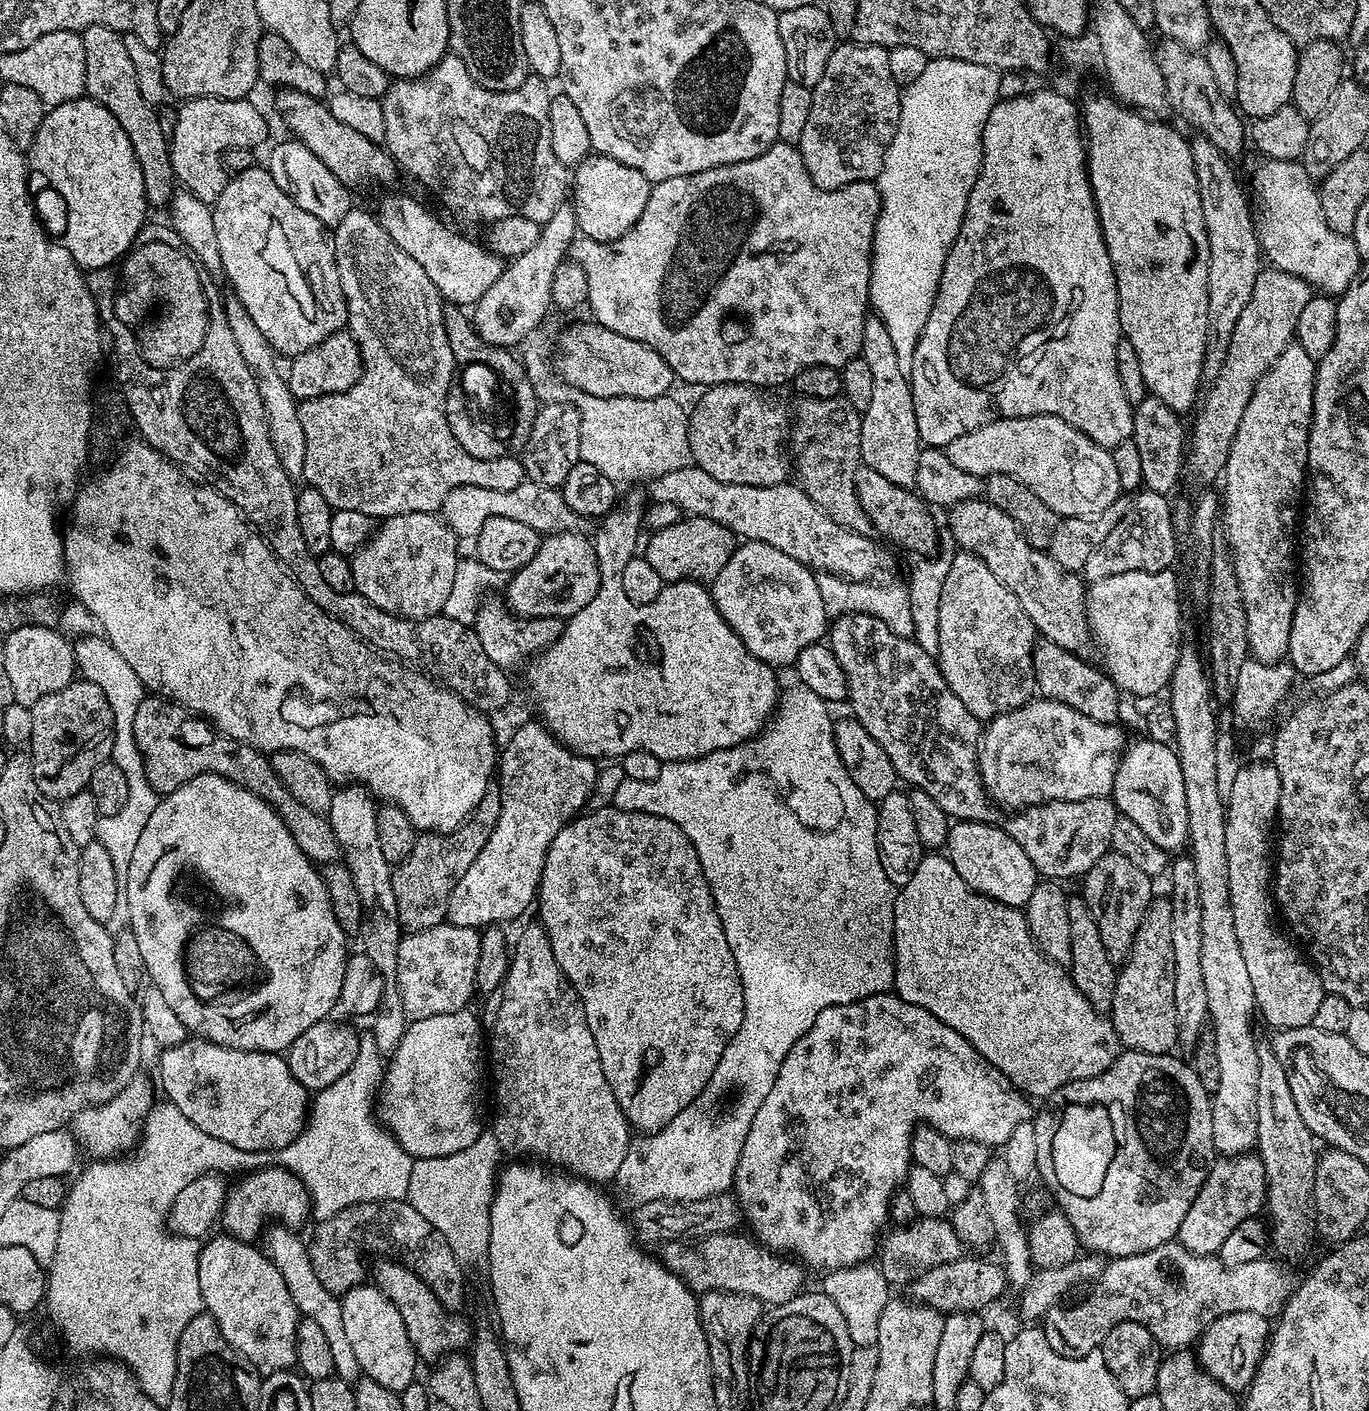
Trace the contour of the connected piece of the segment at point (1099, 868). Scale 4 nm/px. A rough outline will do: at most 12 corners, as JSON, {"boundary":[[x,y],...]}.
{"boundary":[[1108,851],[1082,878],[1102,946],[1120,966],[1153,877]]}

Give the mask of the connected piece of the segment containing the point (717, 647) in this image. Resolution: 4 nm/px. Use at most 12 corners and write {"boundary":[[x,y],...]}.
{"boundary":[[693,579],[620,595],[599,590],[527,665],[571,752],[699,760],[760,735],[777,673]]}

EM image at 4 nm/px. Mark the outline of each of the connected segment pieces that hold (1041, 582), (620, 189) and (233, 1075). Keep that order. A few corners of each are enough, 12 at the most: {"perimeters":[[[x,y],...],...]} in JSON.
{"perimeters":[[[987,499],[947,509],[956,548],[1043,639],[1084,654],[1086,584]],[[609,156],[575,165],[570,203],[581,237],[622,238],[650,182]],[[189,1038],[159,1053],[167,1103],[247,1152],[303,1130],[279,1052]]]}

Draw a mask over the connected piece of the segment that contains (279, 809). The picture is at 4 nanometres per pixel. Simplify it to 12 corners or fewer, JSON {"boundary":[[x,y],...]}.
{"boundary":[[145,695],[134,742],[157,794],[218,774],[284,819],[313,864],[341,859],[261,749]]}

